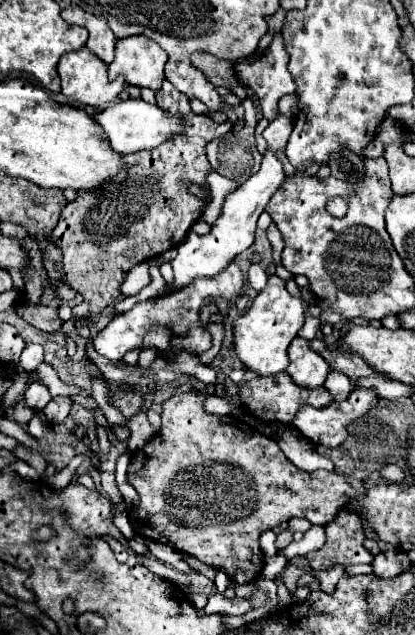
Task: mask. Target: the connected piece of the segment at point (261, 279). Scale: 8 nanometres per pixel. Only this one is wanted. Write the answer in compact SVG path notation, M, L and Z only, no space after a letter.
M261 260L258 264L252 264L248 270L247 284L260 292L267 284L268 276L266 269L268 267L266 260Z

